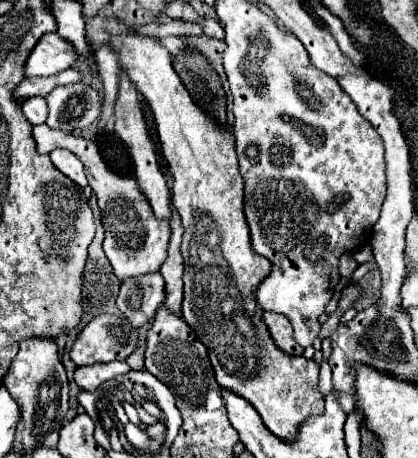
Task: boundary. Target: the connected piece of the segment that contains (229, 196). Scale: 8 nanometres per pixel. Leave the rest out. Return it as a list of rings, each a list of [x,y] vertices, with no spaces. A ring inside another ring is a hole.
[[[103,17],[103,23],[119,55],[121,69],[129,75],[135,89],[147,99],[155,115],[161,151],[169,165],[169,173],[173,175],[173,205],[179,211],[181,225],[185,229],[181,243],[181,255],[185,259],[183,321],[193,327],[199,341],[207,347],[217,383],[223,389],[247,399],[261,415],[265,427],[277,437],[293,439],[303,419],[323,411],[323,397],[317,387],[319,365],[313,359],[305,359],[303,355],[291,357],[283,351],[277,351],[261,319],[263,311],[257,307],[255,291],[261,279],[265,279],[265,275],[271,271],[271,263],[265,257],[255,255],[251,249],[249,227],[243,215],[243,179],[237,171],[237,153],[231,133],[217,125],[192,101],[189,91],[173,69],[171,53],[159,43],[157,37],[143,37],[135,25],[127,25],[117,17]]]

